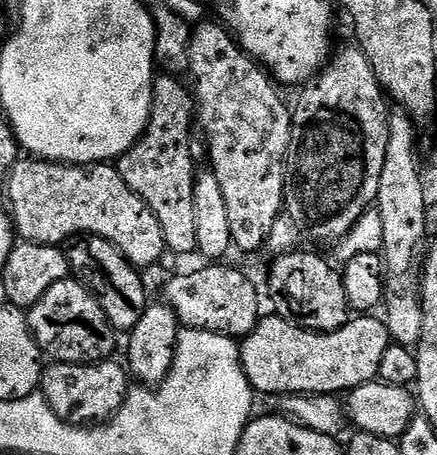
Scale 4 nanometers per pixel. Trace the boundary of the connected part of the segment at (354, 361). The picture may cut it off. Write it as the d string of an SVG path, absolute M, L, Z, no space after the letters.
M279 315L261 316L254 331L240 345L240 365L257 394L347 394L362 383L380 376L382 355L390 344L388 326L376 315L353 316L333 333L303 329Z

